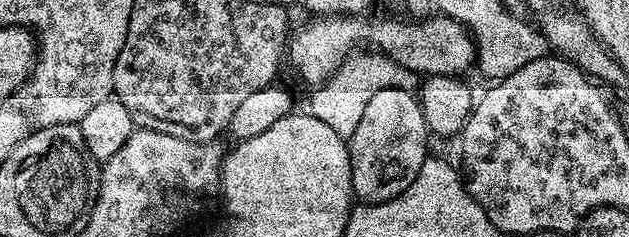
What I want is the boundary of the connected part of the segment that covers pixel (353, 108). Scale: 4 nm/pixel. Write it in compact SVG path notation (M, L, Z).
M353 52L326 79L322 85L311 91L312 106L310 112L322 124L334 128L338 136L345 140L352 137L354 128L358 128L358 120L362 120L362 112L366 108L366 100L374 96L382 88L400 88L411 91L414 86L414 75L411 70L402 68L393 58L387 58L379 52Z

